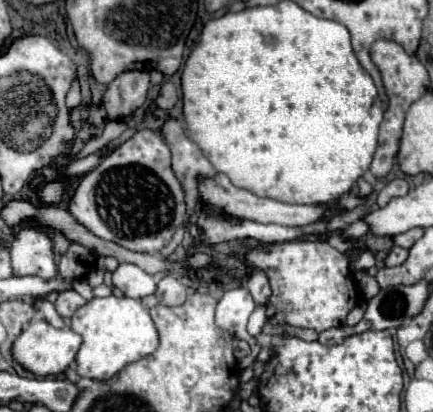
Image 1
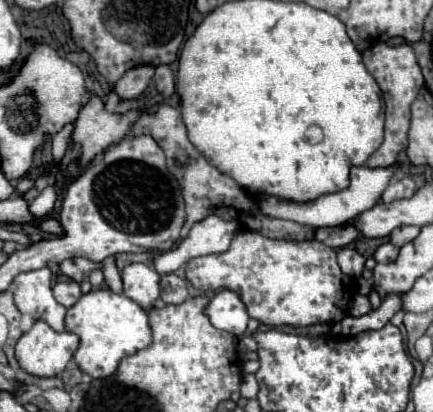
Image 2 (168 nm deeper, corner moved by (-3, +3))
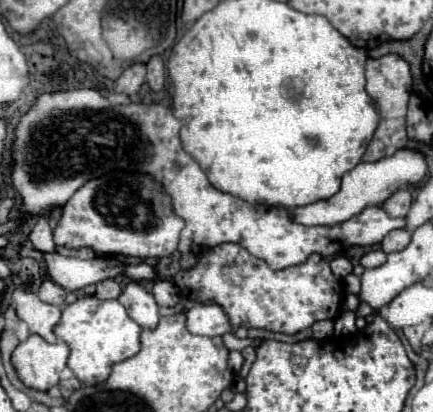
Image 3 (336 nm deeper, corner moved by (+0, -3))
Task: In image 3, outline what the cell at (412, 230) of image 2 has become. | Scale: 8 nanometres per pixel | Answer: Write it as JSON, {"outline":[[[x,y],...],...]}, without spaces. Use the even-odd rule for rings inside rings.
{"outline":[[[392,230],[390,234],[384,236],[384,240],[382,240],[382,250],[384,250],[386,254],[398,252],[398,250],[402,250],[402,248],[408,246],[410,236],[412,236],[412,234],[406,232],[406,230]]]}

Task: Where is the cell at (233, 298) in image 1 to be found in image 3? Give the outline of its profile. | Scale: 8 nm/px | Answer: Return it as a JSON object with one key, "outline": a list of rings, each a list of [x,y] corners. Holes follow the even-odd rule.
{"outline":[[[196,304],[186,312],[186,330],[202,336],[222,336],[230,332],[230,322],[218,304]]]}

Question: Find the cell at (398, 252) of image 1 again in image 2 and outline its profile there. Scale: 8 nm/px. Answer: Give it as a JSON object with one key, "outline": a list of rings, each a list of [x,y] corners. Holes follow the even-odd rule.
{"outline":[[[391,242],[381,244],[381,246],[377,248],[377,252],[375,252],[375,260],[377,260],[377,262],[383,262],[383,264],[393,262],[397,256],[399,256],[399,248],[397,248],[395,244],[391,244]]]}

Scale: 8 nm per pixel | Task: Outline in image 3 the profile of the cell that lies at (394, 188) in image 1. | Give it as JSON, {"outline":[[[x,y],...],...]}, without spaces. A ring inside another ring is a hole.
{"outline":[[[398,190],[394,196],[390,196],[382,208],[392,216],[392,218],[404,218],[406,212],[410,210],[412,206],[412,196],[408,190]]]}

